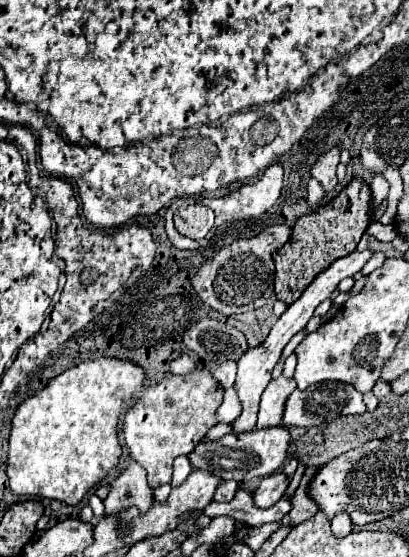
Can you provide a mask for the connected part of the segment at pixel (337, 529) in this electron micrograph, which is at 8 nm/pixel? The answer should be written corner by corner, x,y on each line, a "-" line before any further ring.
337,514
337,518
331,520
331,528
333,528
333,534
335,534
337,538
343,538
345,534
349,534
349,532
353,530
353,524
351,524
349,516

